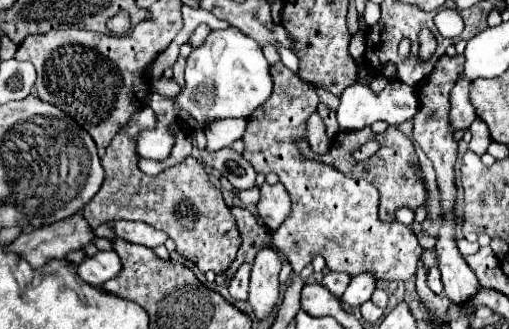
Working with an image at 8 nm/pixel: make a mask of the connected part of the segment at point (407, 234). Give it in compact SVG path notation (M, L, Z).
M282 63L270 67L270 73L274 79L274 91L270 99L248 117L248 125L244 133L244 145L246 145L244 159L248 159L258 173L276 173L280 177L280 183L290 193L292 213L284 221L282 229L272 233L276 249L286 253L294 273L300 273L304 265L308 265L314 259L314 255L322 255L330 271L342 271L352 277L360 273L372 273L376 279L386 279L386 281L412 279L416 273L418 259L422 255L422 247L418 245L418 239L408 225L398 221L384 223L378 219L378 191L374 189L374 185L370 185L364 179L346 177L344 173L336 171L326 163L312 163L304 159L304 155L300 155L298 139L306 139L306 121L320 103L316 89L310 83L302 81L296 73L292 73Z

